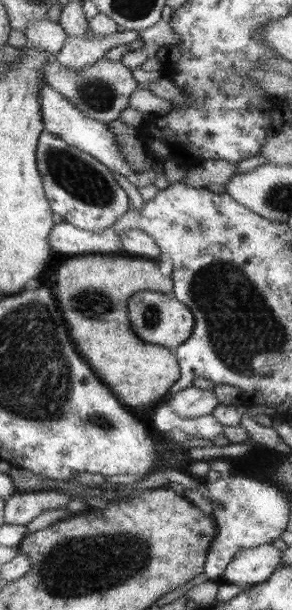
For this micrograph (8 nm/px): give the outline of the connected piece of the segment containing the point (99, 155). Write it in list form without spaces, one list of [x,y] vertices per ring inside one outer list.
[[[43,83],[40,86],[40,105],[44,130],[56,134],[62,138],[67,144],[76,146],[79,150],[90,154],[100,160],[111,172],[118,172],[127,178],[134,178],[135,172],[129,167],[129,163],[123,155],[119,147],[113,131],[109,129],[107,122],[101,122],[85,116],[78,108],[75,108],[63,94],[54,90],[52,86]]]

